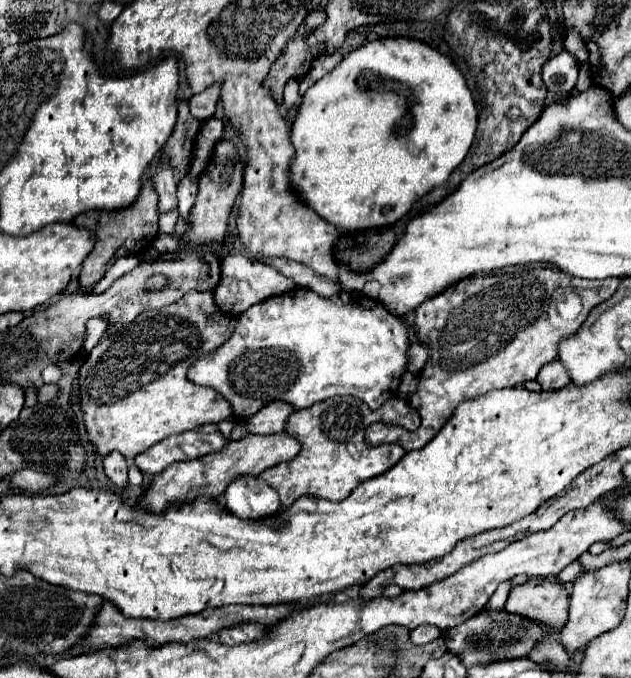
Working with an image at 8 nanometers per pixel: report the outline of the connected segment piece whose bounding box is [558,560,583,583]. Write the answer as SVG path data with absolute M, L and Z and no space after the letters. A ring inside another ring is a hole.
M576 560L559 573L558 579L563 583L572 582L576 579L580 571L583 572L582 565Z

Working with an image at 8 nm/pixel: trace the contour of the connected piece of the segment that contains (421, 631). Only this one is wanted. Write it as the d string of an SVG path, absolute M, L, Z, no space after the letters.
M422 625L410 632L410 639L415 645L425 645L438 639L443 632L432 625Z

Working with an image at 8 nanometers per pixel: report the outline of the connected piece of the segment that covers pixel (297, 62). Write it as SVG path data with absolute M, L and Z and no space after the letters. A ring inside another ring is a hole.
M295 37L287 43L279 59L273 63L271 73L265 79L265 85L273 91L273 97L277 103L283 101L283 87L285 83L295 77L301 79L309 67L311 67L311 55L307 53L307 47L303 45L303 37Z

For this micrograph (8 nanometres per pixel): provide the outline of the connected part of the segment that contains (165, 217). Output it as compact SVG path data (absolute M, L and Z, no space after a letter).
M177 209L175 211L167 211L167 213L161 213L161 217L159 217L159 229L163 233L173 233L175 223L177 223L177 217L179 217Z

